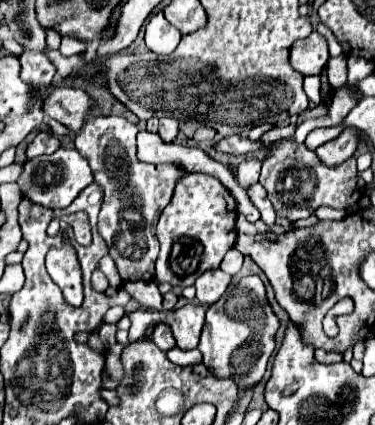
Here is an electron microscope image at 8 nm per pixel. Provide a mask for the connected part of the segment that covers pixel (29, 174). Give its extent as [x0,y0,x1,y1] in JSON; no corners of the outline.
[17,148,93,210]

